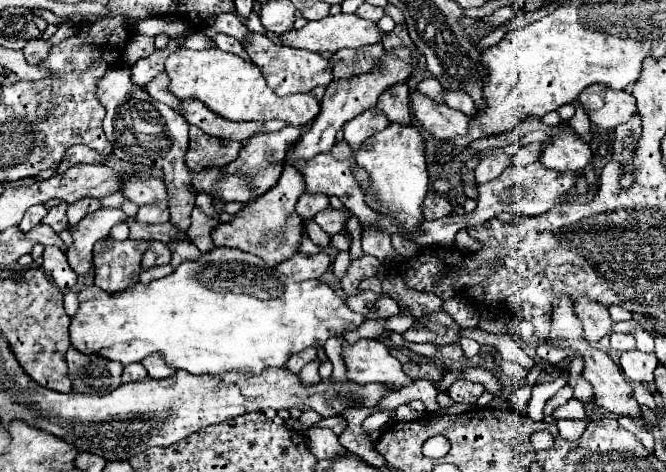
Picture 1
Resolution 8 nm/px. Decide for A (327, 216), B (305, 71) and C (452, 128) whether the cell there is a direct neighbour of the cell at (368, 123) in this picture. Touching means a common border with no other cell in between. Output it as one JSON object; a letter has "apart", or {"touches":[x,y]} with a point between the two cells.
{"A":"apart","B":"apart","C":"apart"}

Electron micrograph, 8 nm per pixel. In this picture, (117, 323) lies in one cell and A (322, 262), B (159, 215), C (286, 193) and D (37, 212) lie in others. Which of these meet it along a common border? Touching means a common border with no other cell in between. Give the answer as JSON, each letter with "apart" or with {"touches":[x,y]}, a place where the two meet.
{"A":{"touches":[292,278]},"B":"apart","C":{"touches":[249,252]},"D":"apart"}

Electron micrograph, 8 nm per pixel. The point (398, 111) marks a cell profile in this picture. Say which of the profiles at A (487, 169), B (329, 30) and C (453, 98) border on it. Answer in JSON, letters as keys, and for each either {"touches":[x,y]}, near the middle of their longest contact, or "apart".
{"A":"apart","B":"apart","C":"apart"}

